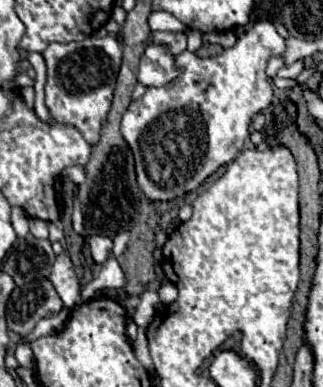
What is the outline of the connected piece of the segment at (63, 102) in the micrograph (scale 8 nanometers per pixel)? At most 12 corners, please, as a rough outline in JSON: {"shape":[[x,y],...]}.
{"shape":[[53,43],[45,105],[95,145],[113,101],[121,43]]}

